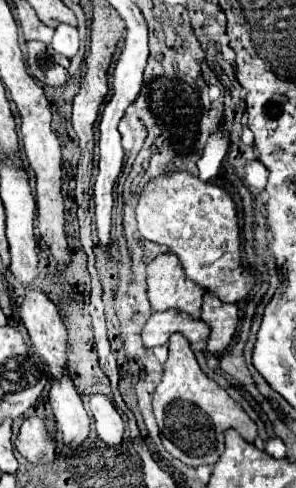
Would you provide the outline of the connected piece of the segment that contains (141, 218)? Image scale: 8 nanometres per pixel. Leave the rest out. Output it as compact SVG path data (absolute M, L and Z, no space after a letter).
M175 171L175 173L155 177L153 181L145 185L143 195L137 203L137 223L139 223L139 233L143 239L165 245L171 253L179 257L185 277L201 285L205 291L213 293L223 303L239 303L253 289L255 277L241 265L237 209L231 197L223 189L211 183L203 183L185 171Z

